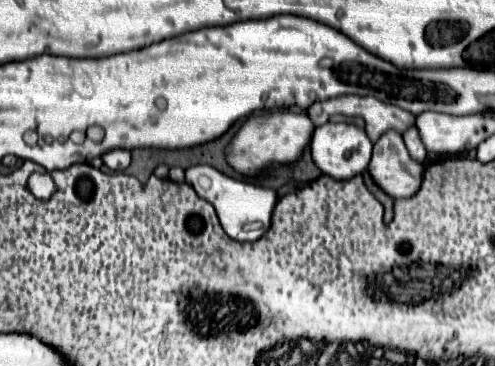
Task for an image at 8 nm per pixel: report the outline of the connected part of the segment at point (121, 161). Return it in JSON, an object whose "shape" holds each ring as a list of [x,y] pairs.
{"shape":[[[124,150],[108,152],[108,156],[104,156],[102,160],[110,170],[126,170],[130,164],[130,152],[124,152]]]}

